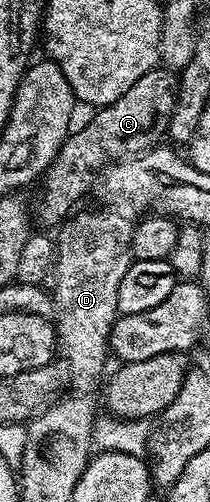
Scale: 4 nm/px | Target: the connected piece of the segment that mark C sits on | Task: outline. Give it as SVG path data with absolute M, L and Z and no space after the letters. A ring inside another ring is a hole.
M157 68L146 72L130 92L114 100L114 104L99 107L93 113L96 115L80 131L69 133L58 156L44 174L40 199L31 203L35 225L37 222L40 228L59 227L81 205L79 202L95 184L100 169L103 171L129 156L139 156L157 145L168 133L168 121L174 112L179 87L175 70Z

